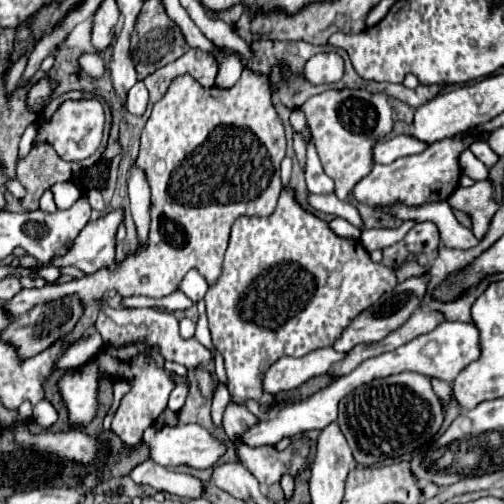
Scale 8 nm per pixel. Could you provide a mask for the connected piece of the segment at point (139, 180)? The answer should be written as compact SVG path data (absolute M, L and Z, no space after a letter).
M136 166L132 168L132 176L128 180L128 196L130 196L130 212L138 228L138 238L142 244L146 244L148 238L148 224L150 224L150 188L144 178L144 172Z

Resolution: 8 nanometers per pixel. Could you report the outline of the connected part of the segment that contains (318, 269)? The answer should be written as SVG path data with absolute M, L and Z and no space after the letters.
M286 156L280 166L282 192L276 210L268 218L244 216L234 222L222 276L204 296L212 344L224 358L230 400L234 404L254 400L270 412L278 412L284 402L276 400L270 392L262 392L262 376L268 368L283 356L301 357L316 348L332 346L362 310L370 308L382 294L396 286L394 270L384 264L374 264L358 240L336 236L324 220L306 212L296 202L290 172L292 160Z

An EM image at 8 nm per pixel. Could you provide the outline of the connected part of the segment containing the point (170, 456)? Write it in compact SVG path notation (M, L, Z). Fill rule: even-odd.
M178 424L178 426L164 426L164 428L150 426L150 428L146 428L146 432L142 436L142 444L148 448L150 460L154 460L160 466L188 464L192 468L202 470L202 468L214 466L214 462L224 454L222 442L212 438L212 434L198 424L186 424L186 426Z

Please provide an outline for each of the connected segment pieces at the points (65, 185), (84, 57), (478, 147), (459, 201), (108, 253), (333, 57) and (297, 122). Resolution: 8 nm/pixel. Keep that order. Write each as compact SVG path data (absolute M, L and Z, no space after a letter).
M62 182L62 184L54 184L52 188L52 194L54 194L54 202L60 210L64 208L70 208L78 198L80 198L80 190L72 184L72 182Z
M84 52L78 56L80 70L90 78L102 78L104 76L104 60L98 52Z
M474 142L474 144L470 146L470 150L472 150L472 154L474 154L480 162L484 162L488 168L492 168L492 166L498 162L498 158L500 158L486 142Z
M490 180L474 182L470 188L456 188L450 196L450 206L454 210L462 210L472 220L472 232L478 240L486 236L490 220L498 210L498 202L494 200L494 186Z
M108 212L94 222L88 222L86 228L74 238L74 244L54 260L44 262L42 266L76 266L84 274L92 274L104 266L114 264L114 234L122 224L122 212Z
M336 52L318 53L306 62L302 76L310 84L334 84L344 74L344 62Z
M296 110L296 112L290 114L290 122L292 122L292 128L298 130L304 136L304 140L308 140L310 132L308 132L308 126L306 126L306 116L300 110Z

